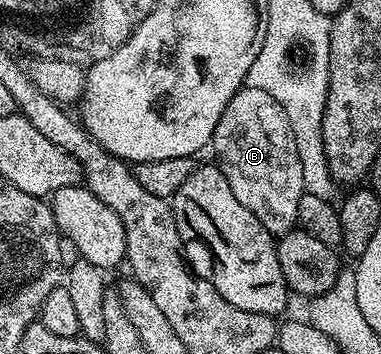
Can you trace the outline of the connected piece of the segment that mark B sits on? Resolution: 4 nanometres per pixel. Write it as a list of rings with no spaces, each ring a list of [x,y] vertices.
[[[242,86],[227,104],[223,116],[219,116],[211,150],[217,153],[216,165],[221,167],[223,176],[227,176],[231,192],[235,192],[239,204],[243,204],[243,208],[253,213],[259,224],[263,224],[263,228],[267,228],[274,236],[280,236],[298,225],[299,200],[306,193],[303,184],[303,164],[299,164],[299,152],[295,148],[295,136],[291,132],[287,112],[283,112],[275,96],[267,96],[267,92],[259,88]]]

